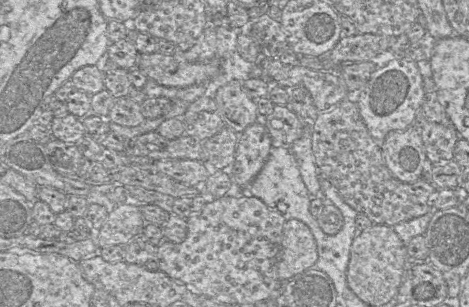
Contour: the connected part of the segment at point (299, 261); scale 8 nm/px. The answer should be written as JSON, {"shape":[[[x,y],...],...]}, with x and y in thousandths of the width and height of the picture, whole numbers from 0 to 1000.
{"shape":[[[633,713],[610,717],[591,866],[597,919],[614,915],[665,873],[676,844],[676,795],[659,739]]]}

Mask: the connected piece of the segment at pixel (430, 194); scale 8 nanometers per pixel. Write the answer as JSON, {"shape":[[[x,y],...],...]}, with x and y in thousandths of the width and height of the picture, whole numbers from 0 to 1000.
{"shape":[[[733,322],[729,326],[725,336],[721,336],[719,342],[714,342],[712,349],[708,349],[706,355],[701,358],[695,358],[691,365],[680,365],[678,375],[676,375],[676,384],[672,388],[670,394],[670,404],[667,404],[667,433],[665,433],[665,489],[667,489],[667,502],[670,502],[670,511],[672,511],[672,528],[674,528],[674,541],[676,541],[676,550],[678,550],[678,564],[682,570],[682,580],[687,586],[695,586],[699,590],[708,606],[712,606],[716,612],[716,619],[721,622],[723,635],[727,638],[727,645],[748,674],[753,678],[763,697],[776,697],[780,700],[793,723],[795,730],[804,730],[804,733],[823,733],[823,736],[832,736],[832,739],[840,739],[842,733],[851,730],[851,726],[857,726],[857,723],[866,723],[866,720],[872,720],[872,717],[878,717],[878,713],[885,713],[885,710],[891,710],[896,704],[902,704],[906,697],[913,697],[913,694],[923,694],[925,687],[934,687],[934,684],[923,684],[923,664],[925,664],[925,655],[932,642],[932,616],[930,609],[917,596],[917,593],[910,593],[910,590],[904,590],[900,583],[887,590],[885,596],[861,596],[853,586],[849,586],[846,580],[842,580],[834,564],[832,557],[827,554],[825,541],[823,541],[823,531],[821,531],[821,521],[819,521],[819,511],[817,511],[817,502],[814,502],[814,492],[812,492],[812,479],[810,479],[810,466],[808,463],[802,463],[793,443],[789,440],[774,388],[770,384],[770,375],[765,368],[765,355],[761,349],[761,336],[753,336],[748,329],[744,329],[742,322]]]}

